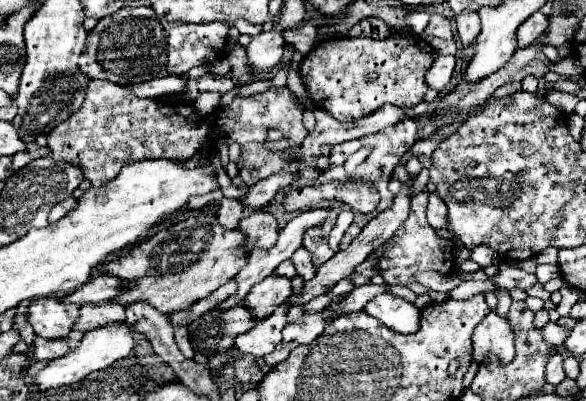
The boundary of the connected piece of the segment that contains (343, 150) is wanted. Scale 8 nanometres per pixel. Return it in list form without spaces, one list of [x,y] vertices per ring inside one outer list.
[[[404,118],[402,122],[398,122],[398,124],[394,124],[394,126],[390,126],[390,128],[386,128],[386,130],[382,130],[382,132],[376,132],[376,134],[368,134],[368,136],[362,136],[362,138],[358,138],[358,140],[352,140],[352,142],[344,142],[344,144],[340,144],[340,146],[332,146],[332,150],[330,150],[330,170],[328,172],[324,172],[322,174],[322,182],[328,182],[328,180],[336,180],[336,172],[334,172],[334,158],[336,158],[336,162],[344,162],[344,160],[348,160],[348,156],[350,154],[354,154],[356,150],[360,150],[360,148],[364,148],[364,146],[370,146],[372,148],[372,152],[368,154],[368,158],[356,168],[356,178],[362,178],[362,180],[368,180],[368,182],[372,182],[376,188],[378,188],[378,192],[380,192],[380,196],[382,196],[382,202],[378,204],[378,208],[374,210],[374,212],[370,212],[370,214],[360,214],[360,212],[354,212],[354,222],[352,222],[352,226],[346,230],[346,234],[344,234],[344,238],[342,238],[342,242],[340,242],[340,250],[344,250],[358,234],[360,234],[360,230],[370,222],[370,218],[374,218],[374,216],[378,216],[380,212],[384,212],[388,206],[392,206],[392,194],[390,194],[390,190],[388,190],[388,180],[390,180],[390,176],[392,176],[392,170],[396,168],[396,164],[400,162],[400,158],[412,148],[412,144],[418,140],[418,126],[416,126],[416,120],[414,118]]]

